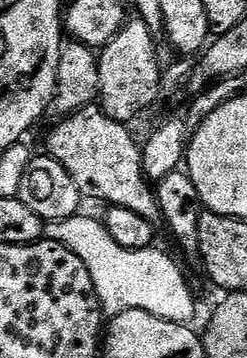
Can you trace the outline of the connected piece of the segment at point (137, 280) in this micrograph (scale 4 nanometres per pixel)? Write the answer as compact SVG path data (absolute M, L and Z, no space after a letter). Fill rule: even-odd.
M78 214L71 218L62 220L51 220L46 223L44 239L52 240L55 244L61 244L83 266L87 266L87 274L91 274L91 282L95 282L95 294L99 294L102 313L106 317L112 318L123 314L127 310L147 310L147 314L155 314L167 322L188 325L189 319L193 316L193 292L189 289L189 284L185 281L185 276L181 273L181 268L165 252L160 252L157 246L144 248L143 250L127 250L111 238L111 234L105 229L104 223L93 216Z

